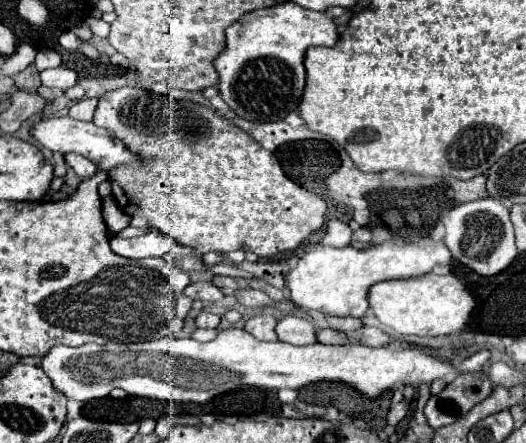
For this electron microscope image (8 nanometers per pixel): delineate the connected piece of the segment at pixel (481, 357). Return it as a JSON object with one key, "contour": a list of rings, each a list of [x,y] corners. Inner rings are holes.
{"contour":[[[479,350],[479,352],[475,352],[475,354],[471,354],[469,358],[465,358],[461,364],[459,364],[459,368],[463,370],[481,370],[483,368],[483,364],[489,360],[489,350]]]}

